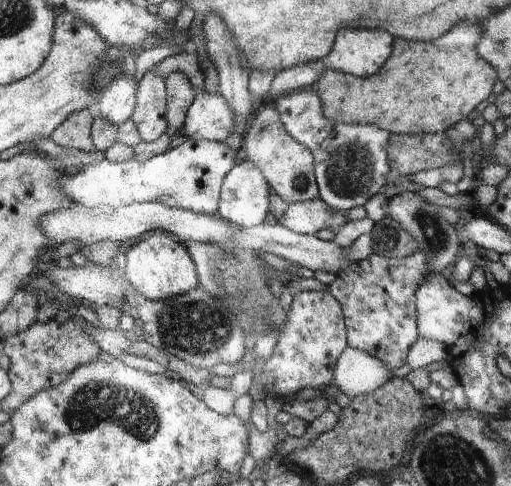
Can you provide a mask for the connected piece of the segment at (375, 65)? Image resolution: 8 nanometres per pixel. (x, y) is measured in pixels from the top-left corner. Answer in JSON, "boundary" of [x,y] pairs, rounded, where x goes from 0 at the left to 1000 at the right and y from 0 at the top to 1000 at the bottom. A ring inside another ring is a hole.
{"boundary":[[[675,60],[659,72],[659,97],[644,113],[640,142],[675,152],[730,154],[765,113],[769,76],[750,60]]]}

